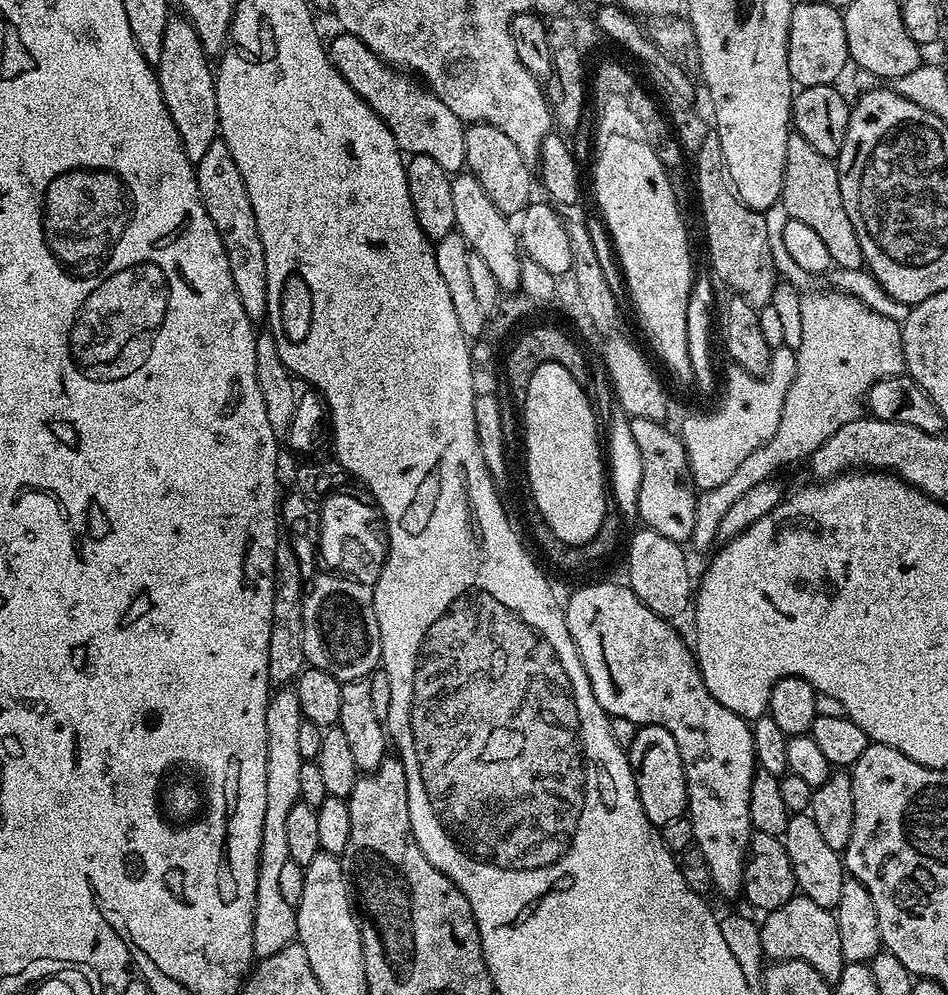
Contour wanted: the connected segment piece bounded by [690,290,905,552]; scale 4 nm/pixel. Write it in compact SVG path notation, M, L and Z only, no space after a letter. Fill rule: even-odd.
M829 290L829 292L812 292L801 295L801 316L802 316L802 340L801 344L794 349L796 354L796 377L794 382L788 387L788 391L783 393L782 399L782 418L778 418L778 430L774 430L774 434L762 445L758 450L754 450L745 460L739 464L738 470L734 470L734 474L730 474L730 478L726 478L726 482L722 482L722 486L714 486L713 488L705 488L697 495L696 505L694 506L694 530L692 531L691 547L694 546L698 551L704 552L712 543L718 540L718 522L722 522L722 518L726 514L726 510L730 510L730 506L734 506L734 502L738 498L742 498L742 494L746 494L746 490L750 490L754 486L758 486L758 482L769 479L775 468L780 468L783 464L788 464L791 460L800 460L810 458L814 454L814 450L818 450L818 446L822 446L822 442L826 442L826 438L830 438L830 434L834 434L834 430L838 430L842 426L846 426L846 422L851 420L859 420L862 416L862 401L867 397L868 391L874 386L874 382L878 382L887 376L898 376L905 371L904 366L904 343L902 342L902 334L900 333L901 325L897 321L886 318L882 314L878 314L874 310L870 310L858 298L854 298L848 292L837 292Z

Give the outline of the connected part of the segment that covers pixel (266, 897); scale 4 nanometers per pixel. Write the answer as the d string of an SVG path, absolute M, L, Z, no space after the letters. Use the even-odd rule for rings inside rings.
M280 686L268 697L266 710L266 820L262 822L262 848L258 858L258 886L252 923L252 955L263 958L276 954L296 940L296 910L279 890L280 871L289 860L286 817L291 807L301 803L301 769L304 759L298 751L298 726L304 721L295 687Z

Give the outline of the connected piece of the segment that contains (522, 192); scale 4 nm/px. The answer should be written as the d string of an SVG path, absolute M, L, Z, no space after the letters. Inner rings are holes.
M468 124L464 130L464 137L466 138L464 163L467 171L478 178L490 202L502 213L523 213L533 199L534 172L522 158L522 154L518 154L518 146L514 146L514 142L510 142L510 138L502 134L502 130L489 124Z

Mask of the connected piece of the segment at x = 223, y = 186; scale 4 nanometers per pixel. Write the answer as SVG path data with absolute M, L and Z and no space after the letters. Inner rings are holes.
M218 138L210 142L206 155L195 161L194 167L206 214L210 214L210 222L214 222L214 226L220 231L222 246L226 250L226 262L230 262L230 278L234 278L234 290L238 290L238 302L242 302L242 310L246 310L246 314L254 322L263 321L268 315L266 250L258 234L254 206L250 206L250 194L246 194L246 182L242 182L238 162L234 162L230 146L226 146L226 142Z

